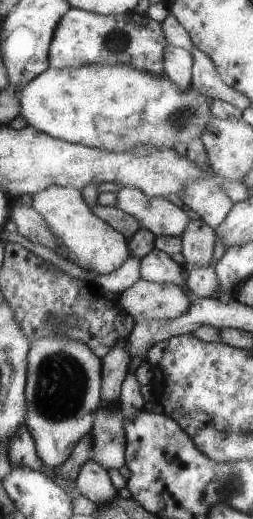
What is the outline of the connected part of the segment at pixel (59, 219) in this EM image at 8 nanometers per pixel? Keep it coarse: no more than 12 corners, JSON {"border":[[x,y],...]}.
{"border":[[49,186],[34,208],[64,258],[107,275],[133,256],[130,238],[92,212],[82,189]]}

